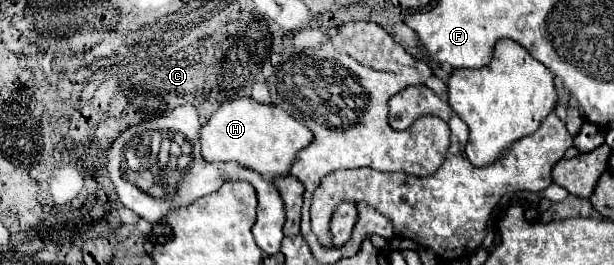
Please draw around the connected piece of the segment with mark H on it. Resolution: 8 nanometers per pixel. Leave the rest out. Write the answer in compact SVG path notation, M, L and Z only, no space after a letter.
M239 97L223 103L207 121L201 125L199 143L201 155L207 161L235 161L247 169L257 171L265 179L275 179L287 175L295 155L307 143L311 143L313 133L287 115L281 107L257 103L251 97Z

